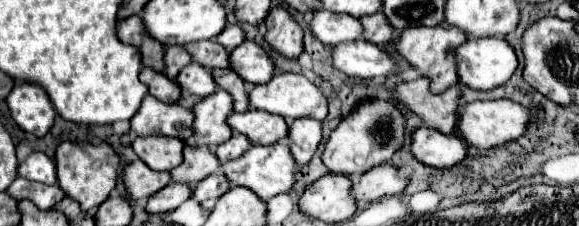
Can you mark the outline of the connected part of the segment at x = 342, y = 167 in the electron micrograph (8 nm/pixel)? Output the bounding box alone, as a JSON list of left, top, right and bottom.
[322,100,406,176]

